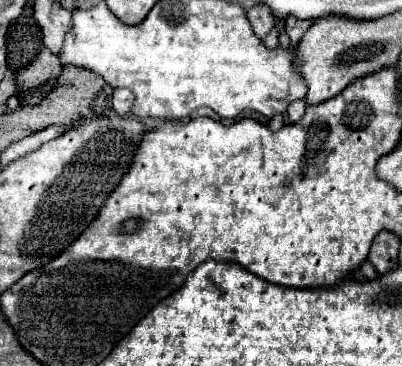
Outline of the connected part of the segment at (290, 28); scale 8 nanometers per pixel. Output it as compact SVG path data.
M288 17L286 19L286 33L290 37L290 43L296 45L300 41L300 37L308 31L310 25L312 25L312 21L302 21L302 19L296 19L296 17Z

